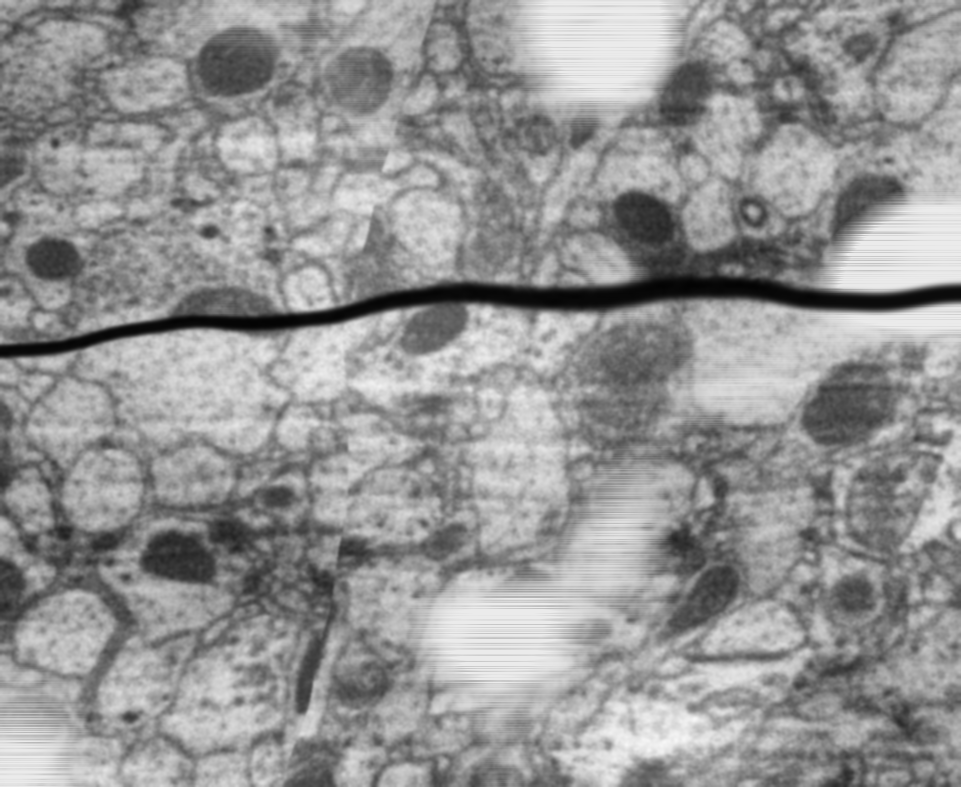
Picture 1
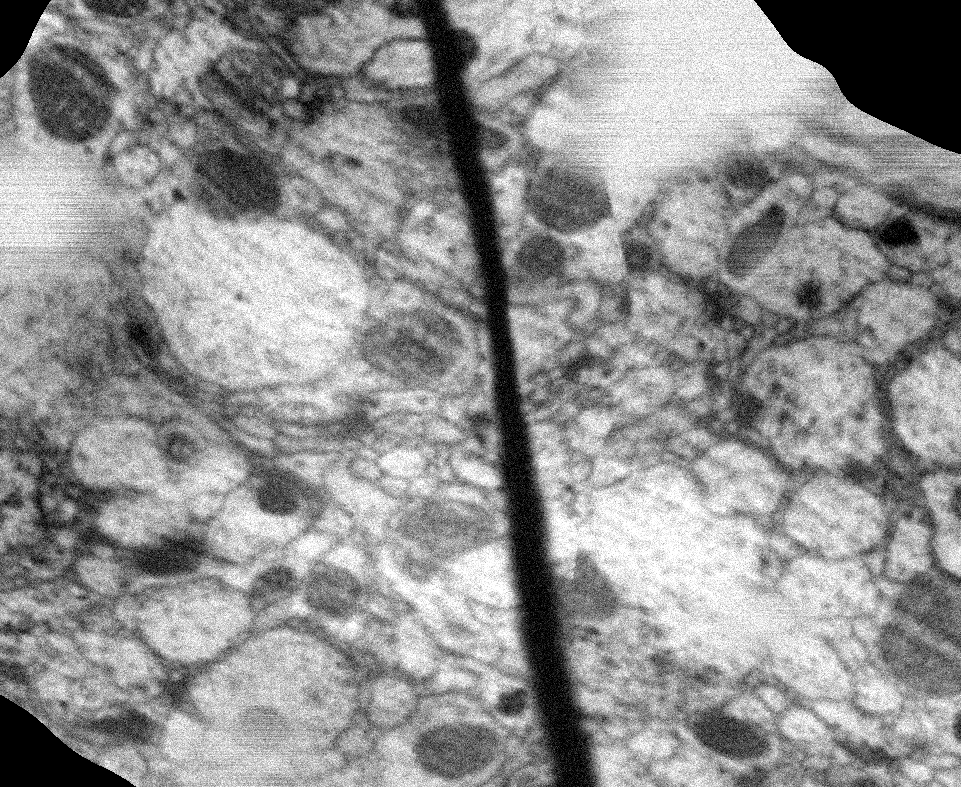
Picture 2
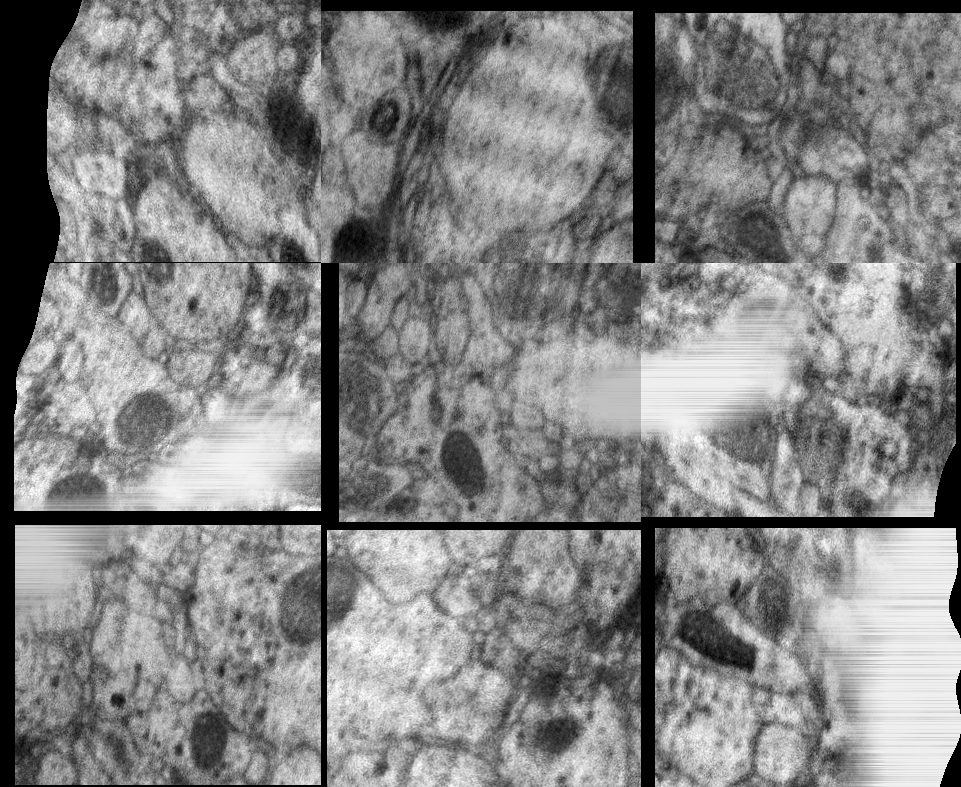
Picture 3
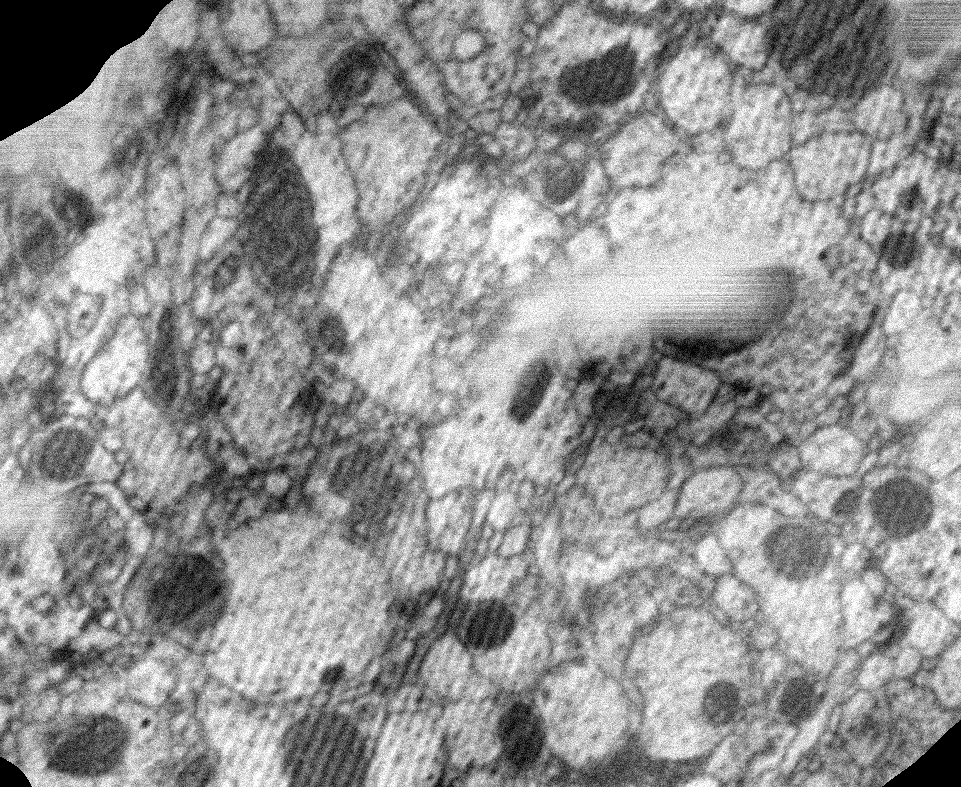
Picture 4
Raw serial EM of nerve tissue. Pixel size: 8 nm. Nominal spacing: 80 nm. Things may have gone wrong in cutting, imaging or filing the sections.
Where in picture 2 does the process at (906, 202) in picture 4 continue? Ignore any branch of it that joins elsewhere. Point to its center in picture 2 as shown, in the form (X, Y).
(812, 735)

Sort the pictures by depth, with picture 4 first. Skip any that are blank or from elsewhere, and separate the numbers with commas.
4, 1, 3, 2

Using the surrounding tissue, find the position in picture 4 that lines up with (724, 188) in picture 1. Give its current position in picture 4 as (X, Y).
(453, 696)

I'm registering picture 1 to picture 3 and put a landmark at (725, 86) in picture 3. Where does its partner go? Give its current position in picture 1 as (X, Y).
(866, 483)

